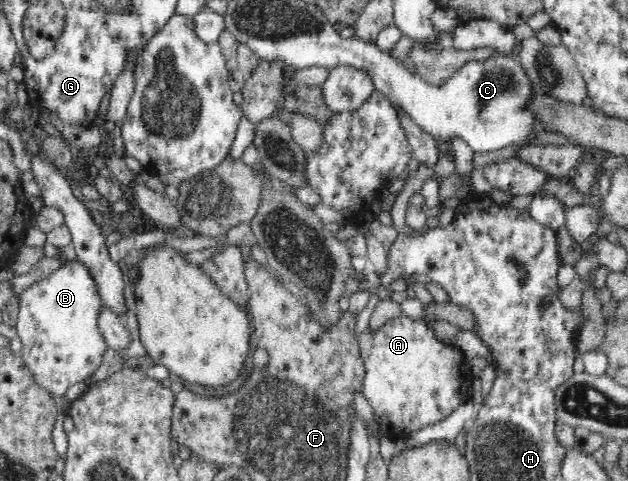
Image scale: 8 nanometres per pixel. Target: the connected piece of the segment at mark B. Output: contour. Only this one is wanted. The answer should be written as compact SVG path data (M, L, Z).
M78 259L66 260L62 267L53 271L46 279L26 288L19 296L19 313L16 322L17 337L22 343L22 361L34 376L35 383L55 397L64 398L66 391L75 383L82 383L94 373L109 348L102 332L98 330L98 315L104 306L98 297L98 284L90 276L90 271Z

